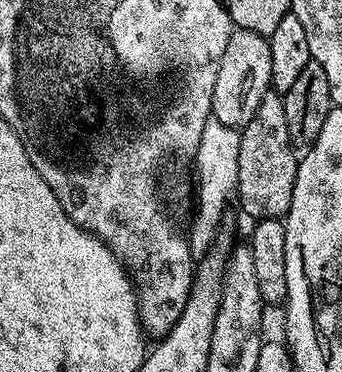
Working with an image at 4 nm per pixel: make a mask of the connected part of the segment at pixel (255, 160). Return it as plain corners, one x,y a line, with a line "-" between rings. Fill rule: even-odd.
274,89
269,90
265,97
261,97
261,105
257,105
253,121
239,131
235,191
244,213
251,221
283,219
287,216
293,201
293,185
298,168
297,151
289,137
289,125
285,125
283,96

